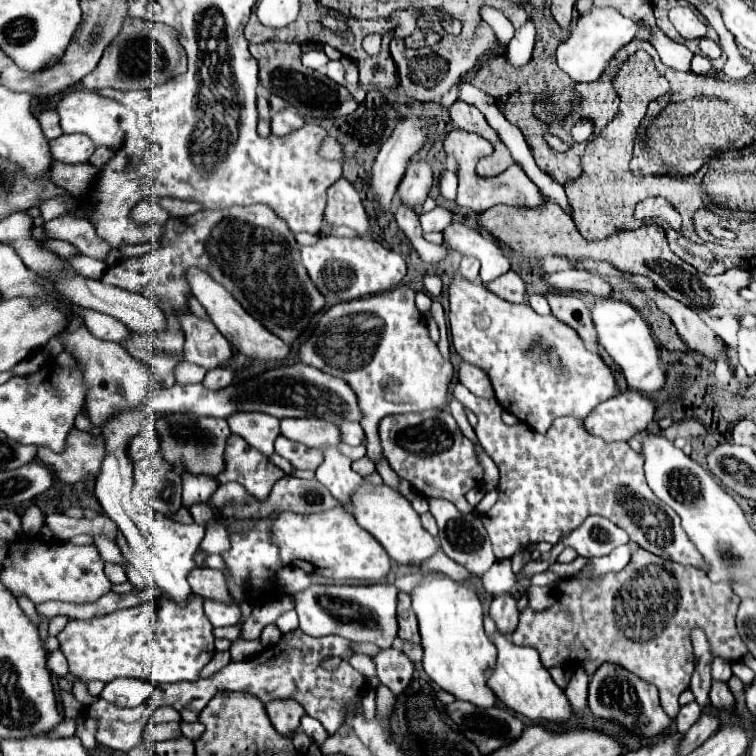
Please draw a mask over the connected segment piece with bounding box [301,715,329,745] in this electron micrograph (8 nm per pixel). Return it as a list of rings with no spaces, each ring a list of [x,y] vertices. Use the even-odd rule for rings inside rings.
[[[303,715],[303,717],[301,717],[301,729],[303,729],[317,745],[321,745],[321,741],[325,741],[325,739],[329,737],[329,733],[325,731],[325,727],[323,727],[317,719],[313,719],[313,717],[309,717],[309,715]]]

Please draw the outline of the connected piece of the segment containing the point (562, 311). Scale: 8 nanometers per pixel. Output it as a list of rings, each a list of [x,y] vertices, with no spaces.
[[[551,293],[547,297],[549,305],[551,305],[551,313],[565,321],[567,325],[571,325],[579,337],[589,345],[589,347],[597,347],[597,331],[595,331],[595,323],[591,319],[591,313],[589,313],[589,307],[583,299],[575,297],[575,295],[557,295],[557,293]]]

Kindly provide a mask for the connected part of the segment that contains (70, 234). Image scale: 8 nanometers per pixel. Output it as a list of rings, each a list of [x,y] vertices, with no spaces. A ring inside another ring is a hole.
[[[61,215],[57,219],[51,219],[45,223],[45,231],[51,239],[63,239],[73,243],[83,255],[105,261],[107,253],[111,251],[111,245],[105,245],[105,241],[95,233],[95,227],[85,221],[71,215]]]

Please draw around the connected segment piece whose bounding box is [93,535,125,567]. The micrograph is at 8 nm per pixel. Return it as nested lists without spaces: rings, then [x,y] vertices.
[[[97,535],[97,537],[93,537],[93,539],[95,539],[95,545],[97,545],[99,555],[101,555],[101,559],[103,559],[103,561],[125,567],[123,555],[121,555],[121,551],[119,551],[119,547],[117,547],[117,543],[115,543],[115,541],[111,541],[111,539],[103,537],[103,535]]]

